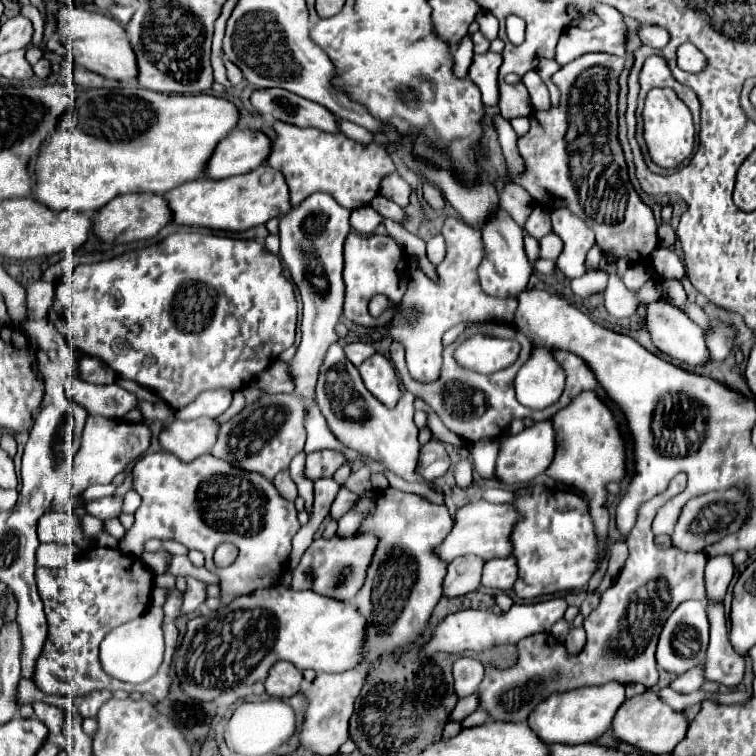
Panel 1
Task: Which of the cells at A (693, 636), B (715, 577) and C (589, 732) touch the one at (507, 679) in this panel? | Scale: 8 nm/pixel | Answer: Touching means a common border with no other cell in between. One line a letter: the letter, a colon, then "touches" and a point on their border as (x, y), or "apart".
A: touches (664, 624)
B: touches (705, 579)
C: touches (573, 689)

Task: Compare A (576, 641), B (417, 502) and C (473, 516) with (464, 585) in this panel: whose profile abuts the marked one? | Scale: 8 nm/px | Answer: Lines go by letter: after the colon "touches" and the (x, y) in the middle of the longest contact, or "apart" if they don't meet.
A: apart
B: touches (442, 580)
C: touches (467, 555)

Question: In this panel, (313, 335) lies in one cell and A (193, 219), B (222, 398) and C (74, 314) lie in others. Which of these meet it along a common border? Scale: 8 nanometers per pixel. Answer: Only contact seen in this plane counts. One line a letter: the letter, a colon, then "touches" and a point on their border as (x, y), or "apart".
A: touches (286, 212)
B: apart
C: touches (286, 273)

